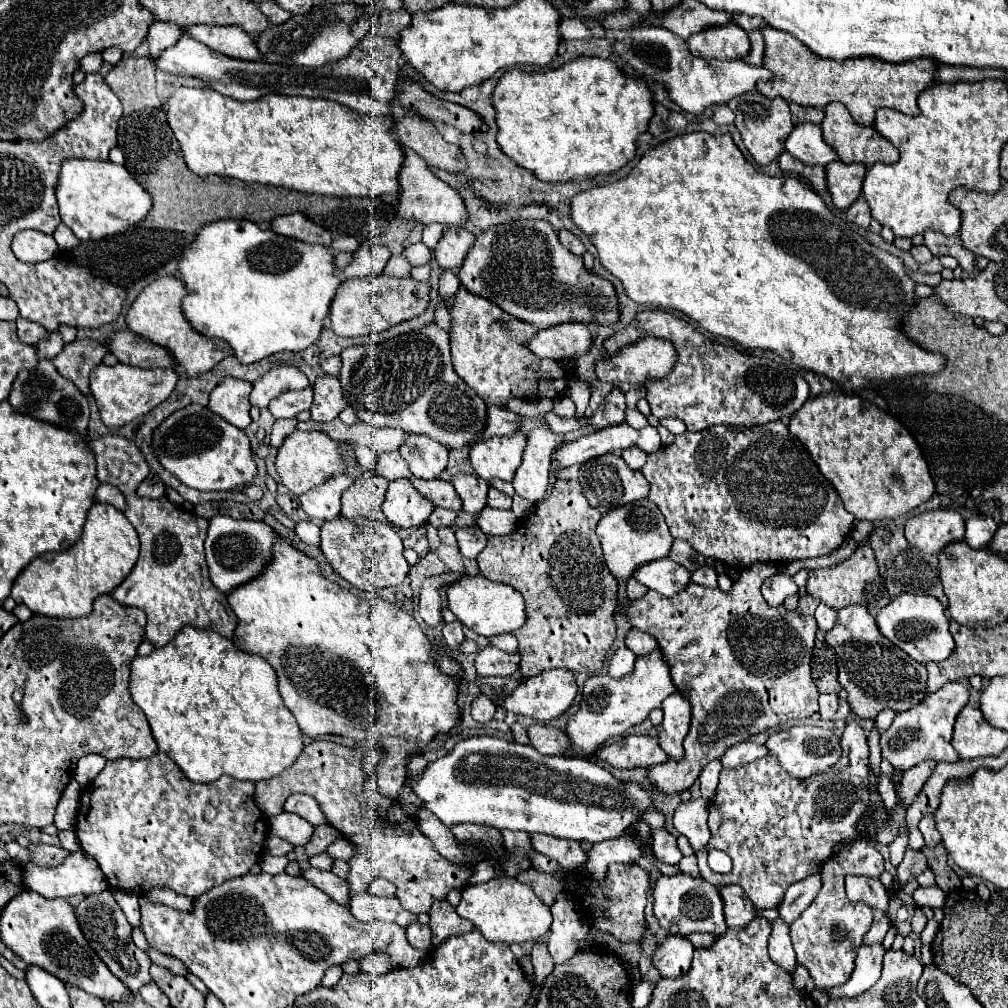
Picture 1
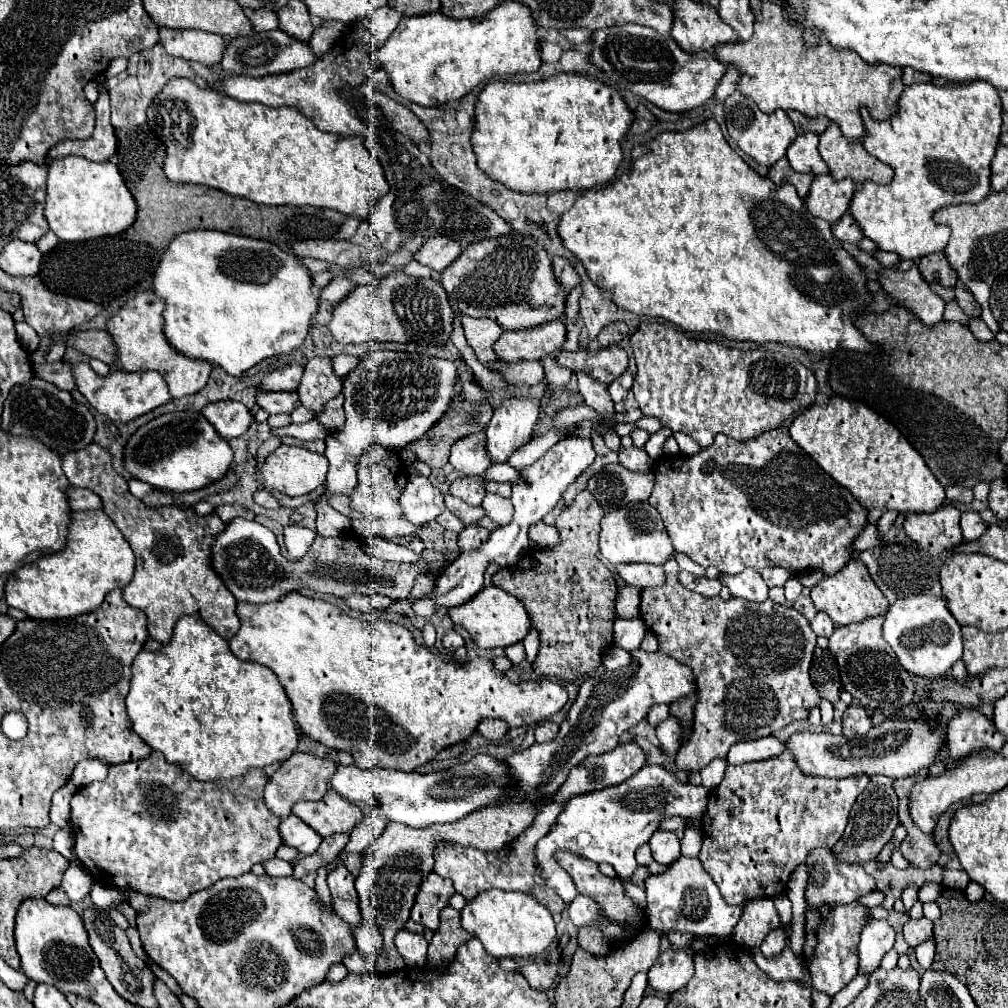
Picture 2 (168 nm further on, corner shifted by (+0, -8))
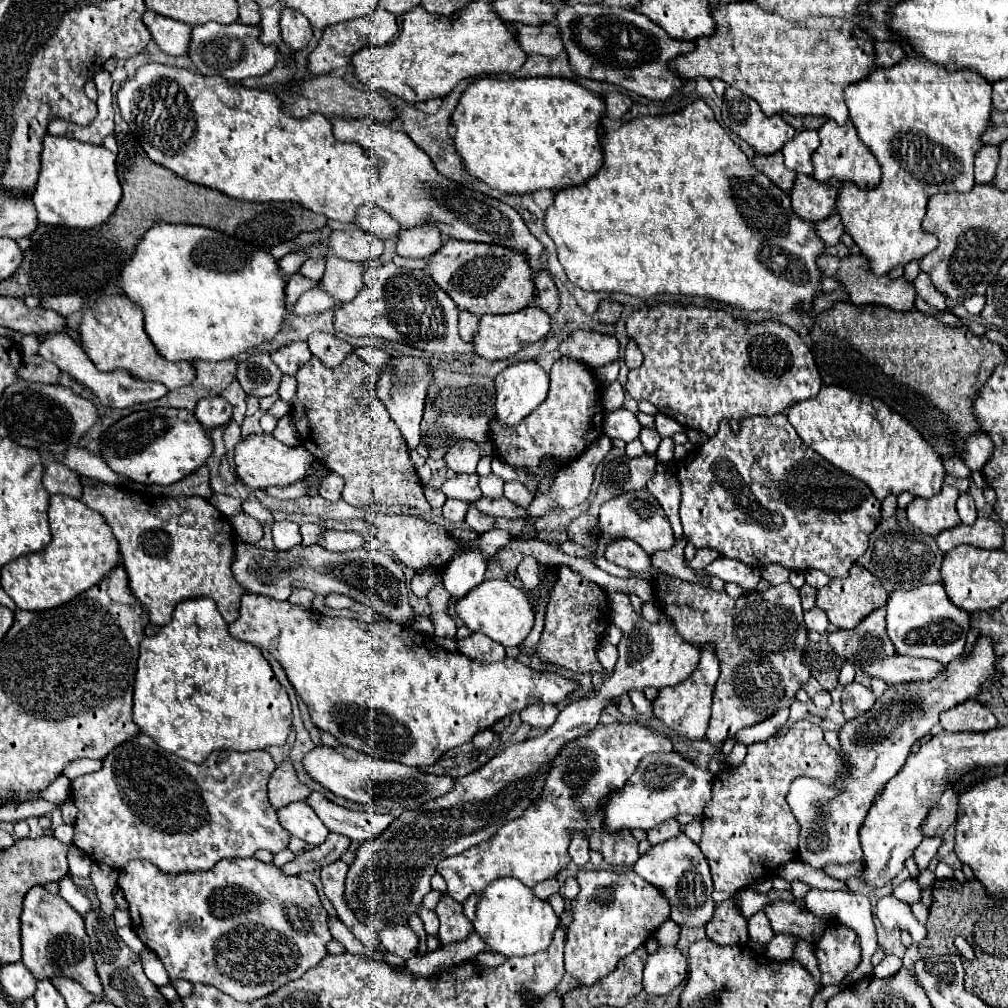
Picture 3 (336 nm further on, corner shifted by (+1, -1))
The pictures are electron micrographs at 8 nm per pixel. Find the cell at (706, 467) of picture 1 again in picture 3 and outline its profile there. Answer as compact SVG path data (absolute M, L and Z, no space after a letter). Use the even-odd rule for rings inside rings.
M785 413L779 415L753 415L741 421L741 433L733 433L729 429L729 421L721 421L719 423L719 431L701 447L693 449L691 453L687 453L681 461L677 461L677 477L681 483L681 521L683 521L683 533L687 537L689 543L697 545L697 549L701 547L713 547L719 555L725 555L729 559L739 559L745 565L751 567L767 567L771 563L777 563L789 571L811 571L811 569L819 569L823 573L827 573L829 577L845 577L851 569L851 565L861 557L861 553L867 551L869 547L869 535L875 531L875 527L881 521L881 501L873 495L873 491L859 479L851 477L849 473L833 467L829 461L825 461L821 455L817 455L813 449L809 449L801 437L797 435L795 427L787 421Z

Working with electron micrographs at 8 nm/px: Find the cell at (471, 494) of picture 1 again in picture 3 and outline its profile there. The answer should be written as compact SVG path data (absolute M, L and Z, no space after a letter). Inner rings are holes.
M455 475L455 477L447 479L441 489L451 499L461 499L465 503L473 503L479 497L483 497L477 479L479 479L479 475Z

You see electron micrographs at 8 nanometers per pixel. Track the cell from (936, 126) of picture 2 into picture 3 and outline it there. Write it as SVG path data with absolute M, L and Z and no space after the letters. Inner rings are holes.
M915 55L915 57L901 59L899 63L895 63L891 67L877 67L867 77L863 77L861 81L847 85L845 87L845 103L849 109L849 119L853 121L853 125L859 131L859 139L871 149L871 153L877 157L877 161L881 165L881 183L875 189L871 189L869 193L863 193L855 185L843 185L839 191L835 207L837 207L837 213L841 215L841 223L845 227L845 233L851 235L851 239L857 243L857 247L861 249L861 255L867 257L869 269L877 277L881 277L881 275L887 275L897 265L907 265L913 259L917 259L917 261L923 259L927 253L931 253L937 247L937 239L921 229L921 221L925 217L925 205L927 205L931 195L945 193L945 191L969 191L975 185L975 181L973 181L973 157L977 153L977 147L981 147L981 131L985 131L985 125L989 123L989 113L993 109L993 105L991 105L991 83L985 81L973 69L945 69L945 65L933 63L933 61L925 59L923 55Z

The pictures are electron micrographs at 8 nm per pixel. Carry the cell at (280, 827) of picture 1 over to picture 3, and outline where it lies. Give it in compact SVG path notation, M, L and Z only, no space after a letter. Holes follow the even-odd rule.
M295 801L277 809L277 817L281 827L309 845L321 845L329 835L329 829L305 801Z

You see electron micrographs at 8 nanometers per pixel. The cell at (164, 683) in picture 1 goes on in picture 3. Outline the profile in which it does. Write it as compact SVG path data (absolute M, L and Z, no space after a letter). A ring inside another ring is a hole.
M197 597L177 603L173 619L161 627L157 635L141 641L133 693L133 721L165 751L201 763L215 749L253 751L271 745L285 745L291 731L291 719L291 701L275 679L269 661L255 645L229 635L227 623L217 611L213 599Z

